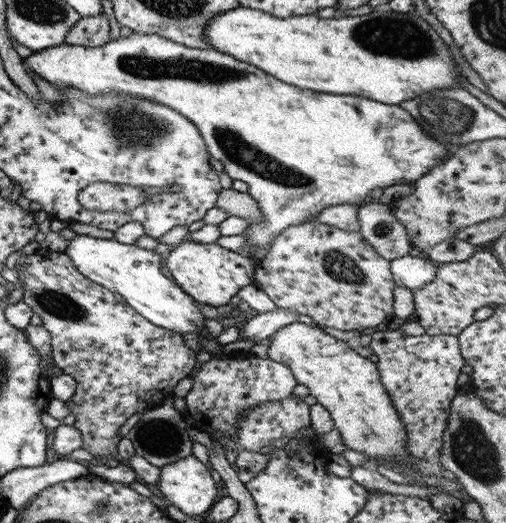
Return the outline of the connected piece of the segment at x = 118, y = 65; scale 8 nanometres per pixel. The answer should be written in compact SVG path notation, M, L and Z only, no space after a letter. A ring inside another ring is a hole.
M132 32L127 37L119 36L117 39L110 40L97 47L61 44L33 51L28 57L22 58L21 61L22 67L26 72L33 72L33 74L36 74L39 78L43 78L43 80L46 80L49 84L53 84L55 88L68 88L68 86L70 86L70 88L76 88L89 96L112 92L113 94L126 94L126 96L146 98L147 100L152 100L157 104L162 104L174 110L181 116L184 116L191 124L194 124L201 135L208 155L221 163L225 174L227 174L229 178L247 184L247 194L255 200L255 204L257 204L257 208L259 208L259 212L261 212L261 219L259 219L259 221L247 223L247 228L243 231L243 234L248 240L247 245L243 247L243 251L237 251L239 256L246 256L250 259L252 258L252 252L255 248L271 246L273 237L281 233L281 230L285 230L287 226L297 226L299 224L305 224L305 222L308 221L315 221L317 214L319 214L323 208L327 208L327 206L359 206L368 201L369 193L375 188L383 189L395 184L403 184L403 182L407 182L407 184L415 182L415 179L418 179L428 168L436 165L448 153L448 150L454 146L453 144L444 144L444 142L429 138L426 132L423 132L421 128L419 128L419 125L409 116L409 113L403 110L399 105L383 104L382 102L375 102L375 100L351 94L325 94L297 88L296 86L285 84L273 78L260 68L239 62L232 58L232 56L221 54L210 48L187 48L182 44L177 44L175 41L171 42L158 34Z

